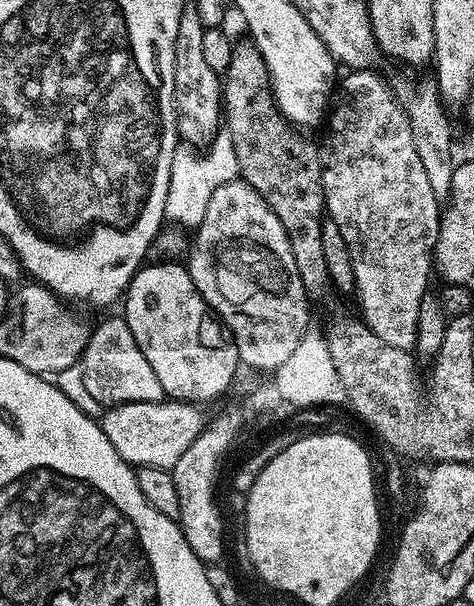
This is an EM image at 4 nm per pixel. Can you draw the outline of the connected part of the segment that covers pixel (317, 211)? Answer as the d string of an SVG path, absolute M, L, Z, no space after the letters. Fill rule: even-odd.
M237 41L232 48L232 59L230 60L230 68L222 75L222 118L226 123L226 129L230 132L230 136L234 140L234 152L238 152L238 168L240 169L240 178L246 184L250 184L250 188L254 188L258 192L258 196L262 196L262 200L266 200L266 204L274 212L274 216L278 216L278 220L282 220L282 228L286 228L286 236L290 240L290 248L294 252L294 262L298 264L298 272L302 276L302 284L308 290L309 299L316 300L316 297L323 292L324 286L329 285L328 269L326 268L326 260L322 257L322 222L326 217L325 200L323 194L323 178L320 171L320 152L317 143L307 142L303 138L299 129L293 128L289 123L285 122L280 115L280 109L276 106L276 99L272 96L272 88L268 80L268 69L262 60L262 56L258 52L258 48L252 45L251 41Z

